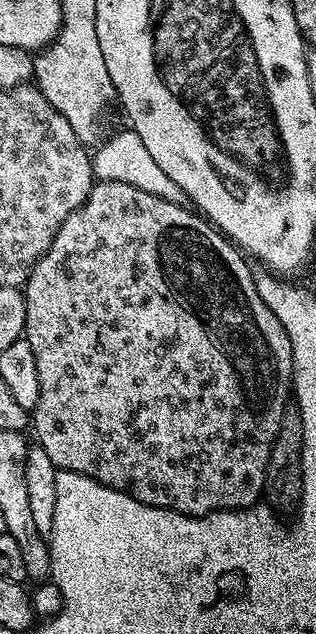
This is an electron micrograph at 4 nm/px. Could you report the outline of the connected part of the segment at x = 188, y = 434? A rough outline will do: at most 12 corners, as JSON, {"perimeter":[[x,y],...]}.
{"perimeter":[[97,180],[23,285],[31,432],[250,508],[287,330],[185,204]]}

